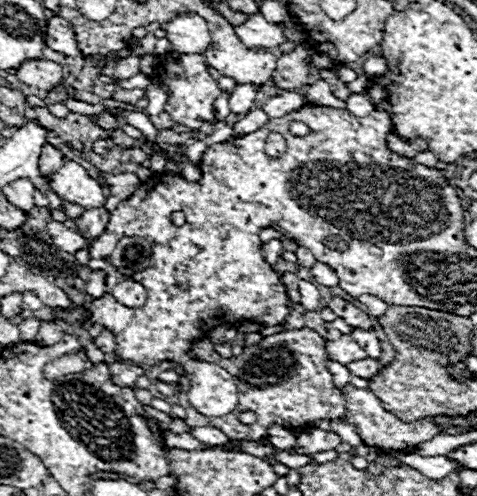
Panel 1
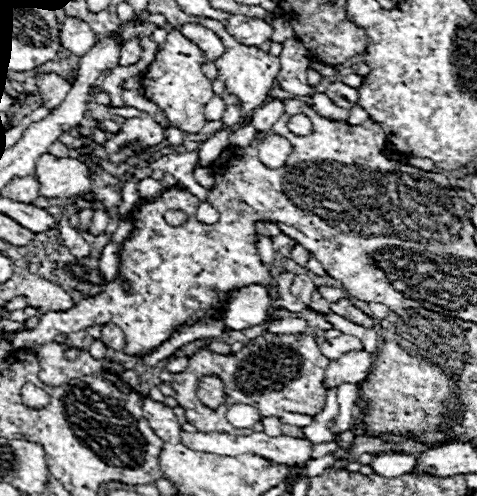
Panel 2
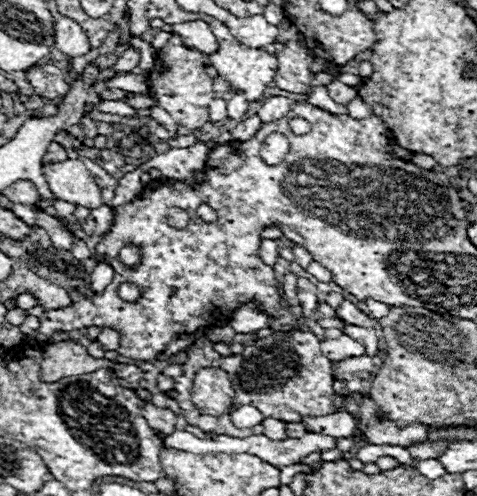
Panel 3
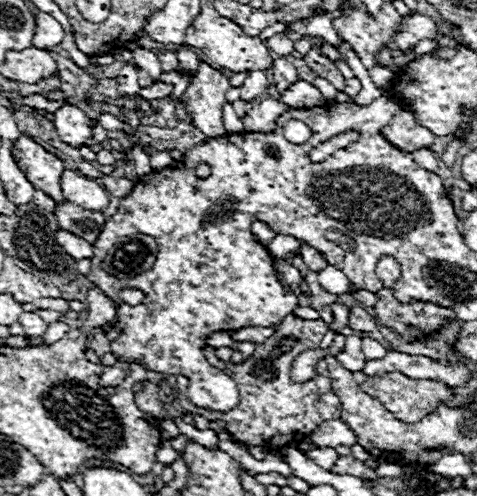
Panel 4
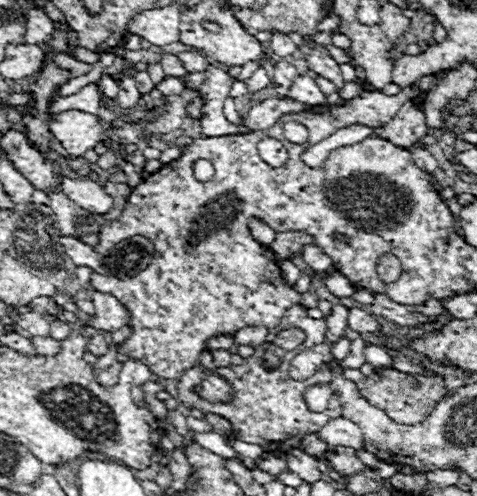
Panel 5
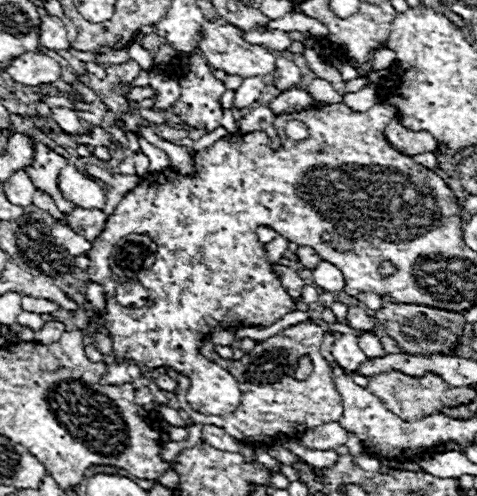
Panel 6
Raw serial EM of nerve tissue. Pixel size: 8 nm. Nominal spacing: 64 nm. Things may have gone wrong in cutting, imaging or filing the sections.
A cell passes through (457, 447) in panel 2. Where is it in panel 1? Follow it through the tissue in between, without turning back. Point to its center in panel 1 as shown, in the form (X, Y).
(476, 456)

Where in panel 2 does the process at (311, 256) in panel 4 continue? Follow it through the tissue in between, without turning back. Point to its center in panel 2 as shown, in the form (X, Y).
(299, 255)

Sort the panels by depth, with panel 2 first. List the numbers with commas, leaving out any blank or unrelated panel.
2, 3, 1, 6, 4, 5

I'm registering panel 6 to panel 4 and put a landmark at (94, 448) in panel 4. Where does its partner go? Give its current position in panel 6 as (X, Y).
(94, 448)

